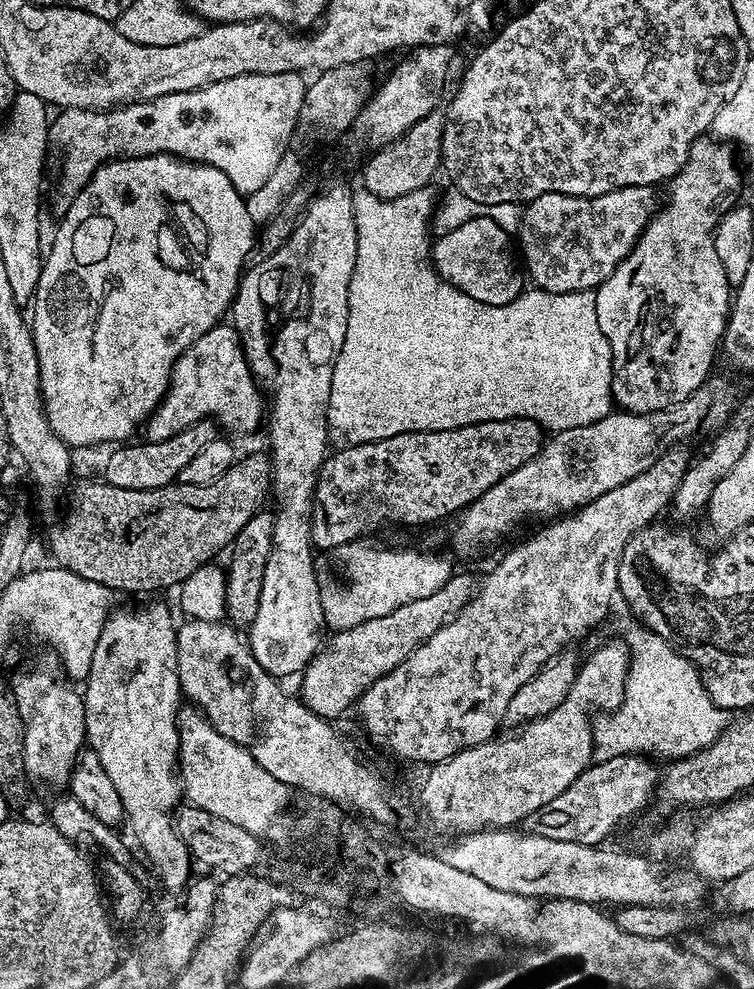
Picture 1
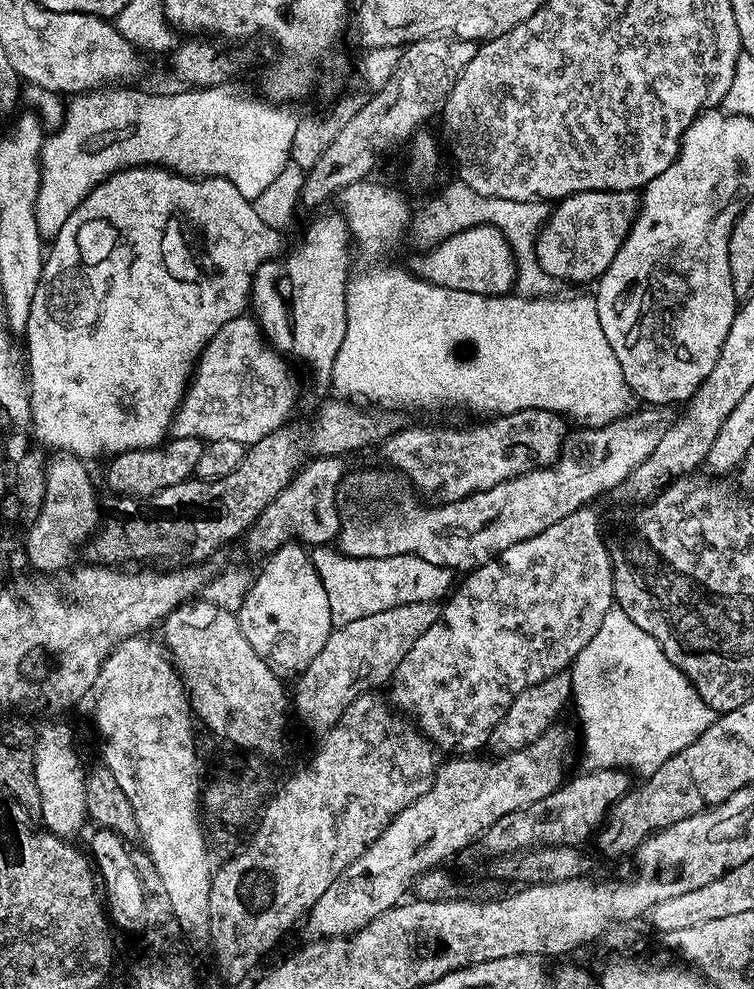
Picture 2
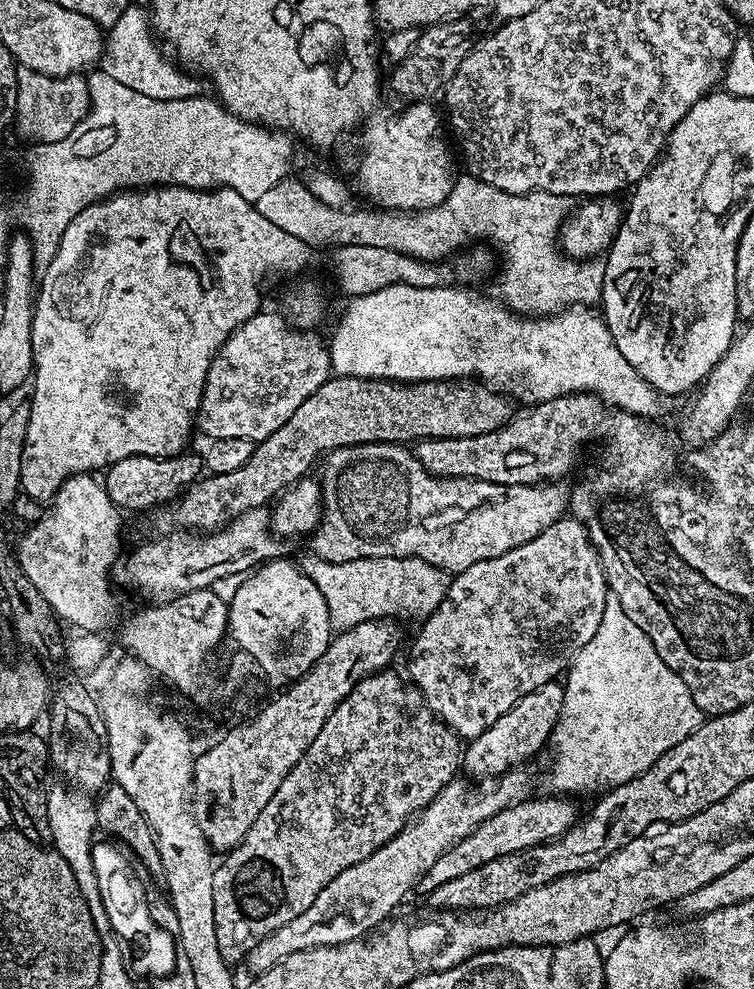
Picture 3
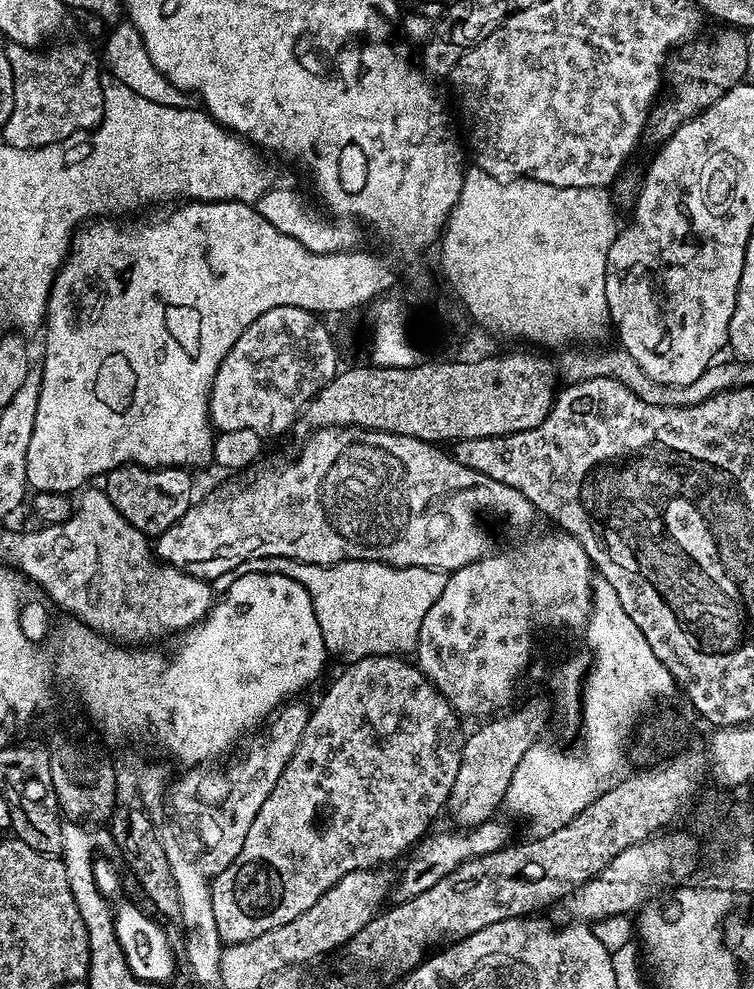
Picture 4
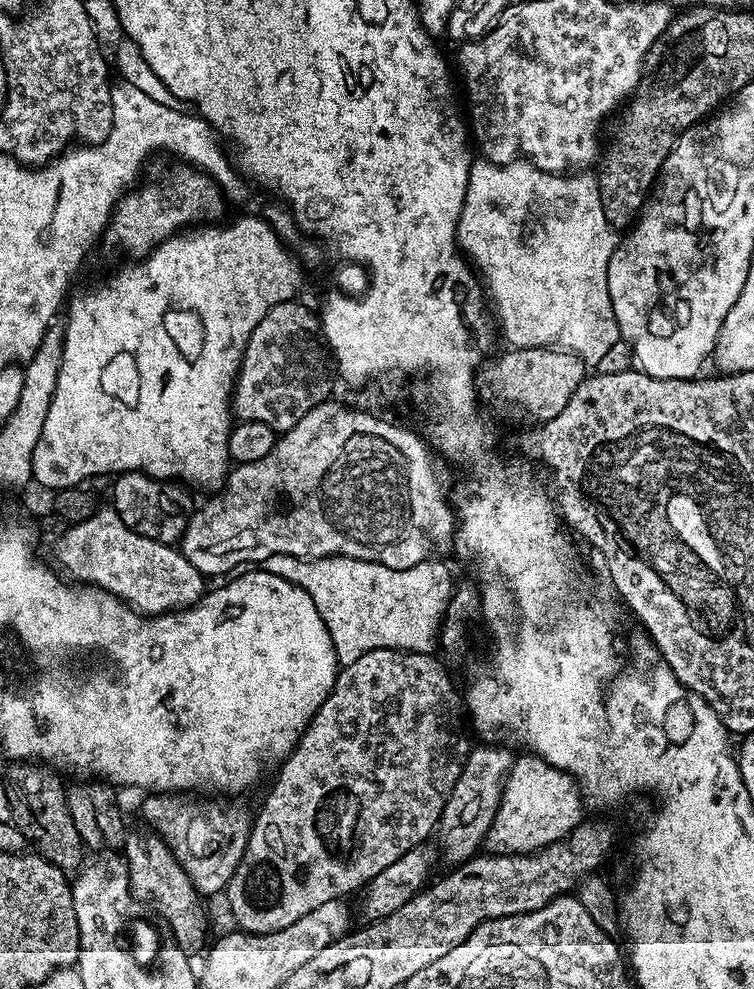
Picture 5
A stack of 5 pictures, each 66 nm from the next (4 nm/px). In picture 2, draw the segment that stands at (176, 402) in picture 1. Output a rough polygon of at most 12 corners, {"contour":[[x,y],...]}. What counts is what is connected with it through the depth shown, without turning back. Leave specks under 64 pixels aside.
{"contour":[[236,316],[202,350],[175,438],[249,448],[298,398],[281,353]]}

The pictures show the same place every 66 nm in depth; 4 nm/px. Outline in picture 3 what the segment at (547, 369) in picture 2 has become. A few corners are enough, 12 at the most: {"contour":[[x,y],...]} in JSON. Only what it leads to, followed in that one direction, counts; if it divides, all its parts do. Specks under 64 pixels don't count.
{"contour":[[459,287],[349,299],[337,376],[475,378],[531,402],[685,407],[588,306],[525,318]]}

